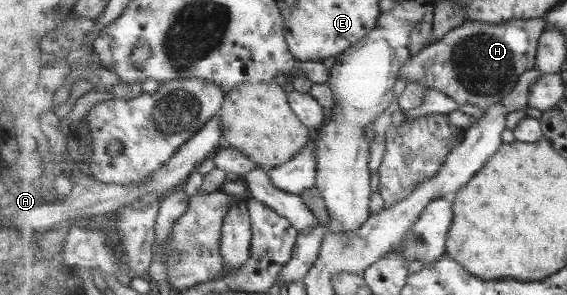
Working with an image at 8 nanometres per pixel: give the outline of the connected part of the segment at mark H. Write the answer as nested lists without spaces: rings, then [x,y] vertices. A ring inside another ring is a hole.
[[[546,17],[538,19],[514,20],[506,23],[486,23],[466,21],[446,37],[438,42],[422,49],[416,57],[412,57],[401,68],[399,80],[406,83],[424,84],[426,88],[440,90],[442,94],[448,94],[460,105],[475,105],[482,112],[486,112],[490,106],[504,101],[506,96],[519,84],[520,77],[530,70],[537,68],[537,50],[540,46],[542,33],[547,30]]]

